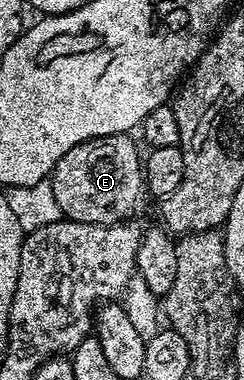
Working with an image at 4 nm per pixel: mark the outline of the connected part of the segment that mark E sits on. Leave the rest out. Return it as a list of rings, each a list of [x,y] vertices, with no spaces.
[[[115,133],[114,135],[106,135],[105,137],[95,137],[94,139],[90,139],[86,143],[78,143],[78,147],[70,147],[70,151],[66,151],[66,155],[62,155],[62,159],[58,159],[58,163],[54,166],[54,168],[52,168],[52,176],[50,180],[51,180],[52,186],[54,187],[54,199],[58,199],[58,207],[60,208],[60,212],[61,214],[63,214],[65,218],[67,218],[67,220],[77,221],[78,223],[90,223],[91,225],[118,225],[118,224],[127,222],[129,218],[131,218],[128,216],[130,216],[131,213],[135,211],[136,204],[138,204],[140,201],[140,193],[142,197],[142,190],[145,188],[144,171],[142,168],[142,153],[139,153],[139,151],[136,150],[136,145],[134,142],[131,141],[132,139],[133,138],[129,136],[129,134],[127,133]]]

